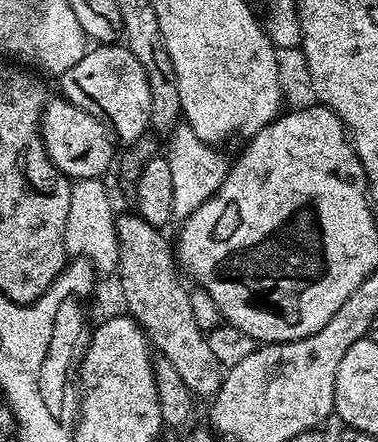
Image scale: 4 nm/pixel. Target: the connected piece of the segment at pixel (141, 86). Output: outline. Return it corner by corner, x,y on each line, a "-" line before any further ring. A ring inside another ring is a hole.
121,43
98,44
91,47
60,78
61,95
71,100
80,110
88,110
92,118
105,124
123,145
136,142
147,135
150,128
150,91
148,78
144,78
144,66
136,62
132,54

